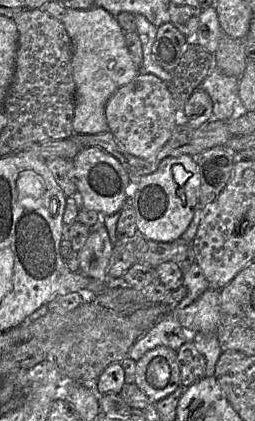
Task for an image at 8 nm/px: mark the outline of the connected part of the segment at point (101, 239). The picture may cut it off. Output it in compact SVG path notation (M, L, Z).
M102 222L91 227L92 231L84 246L78 251L79 272L89 278L105 281L108 279L106 270L113 244Z

